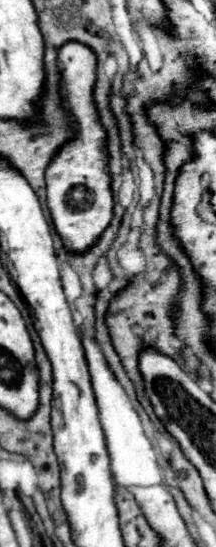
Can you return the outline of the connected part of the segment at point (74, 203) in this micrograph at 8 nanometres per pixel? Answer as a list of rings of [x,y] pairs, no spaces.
[[[67,41],[59,51],[59,63],[63,65],[65,105],[75,117],[75,139],[69,141],[47,167],[47,205],[65,251],[81,255],[99,241],[113,219],[107,131],[99,119],[99,109],[93,99],[97,81],[97,55],[93,49],[79,41]]]

